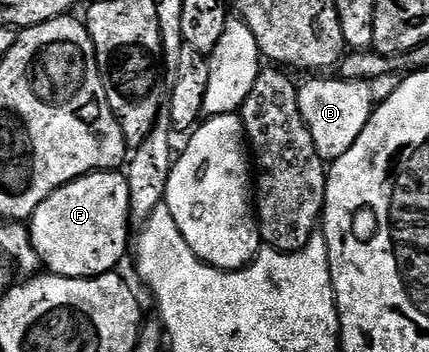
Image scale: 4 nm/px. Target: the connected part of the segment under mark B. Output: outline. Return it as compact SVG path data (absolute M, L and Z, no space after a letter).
M337 80L306 81L298 85L300 115L304 115L308 131L312 131L312 143L316 143L316 151L327 163L340 159L340 155L344 155L348 147L360 139L360 131L364 131L376 104L372 99L369 81Z

